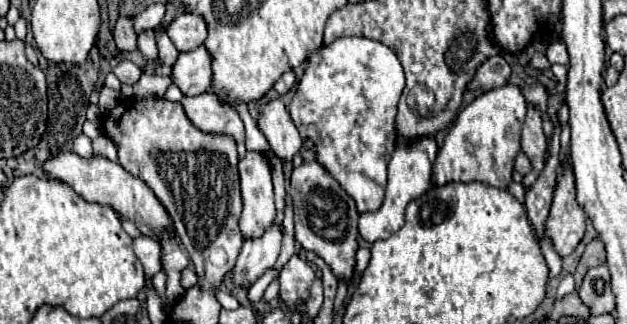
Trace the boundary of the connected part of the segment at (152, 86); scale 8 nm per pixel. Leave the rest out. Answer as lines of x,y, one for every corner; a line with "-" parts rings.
141,75
141,81
133,87
123,85
121,93
125,99
151,99
151,97
161,97
165,95
165,89
173,83
173,79
169,77
161,77
161,75

